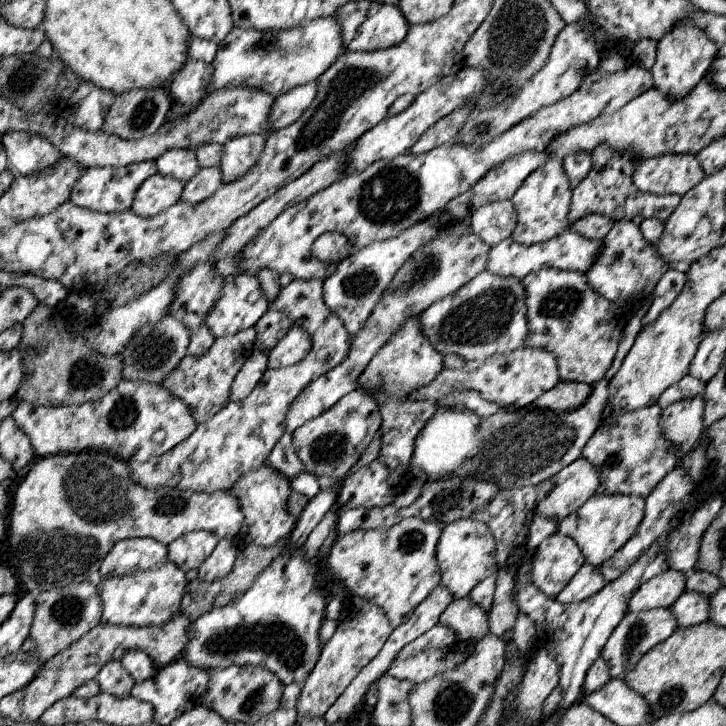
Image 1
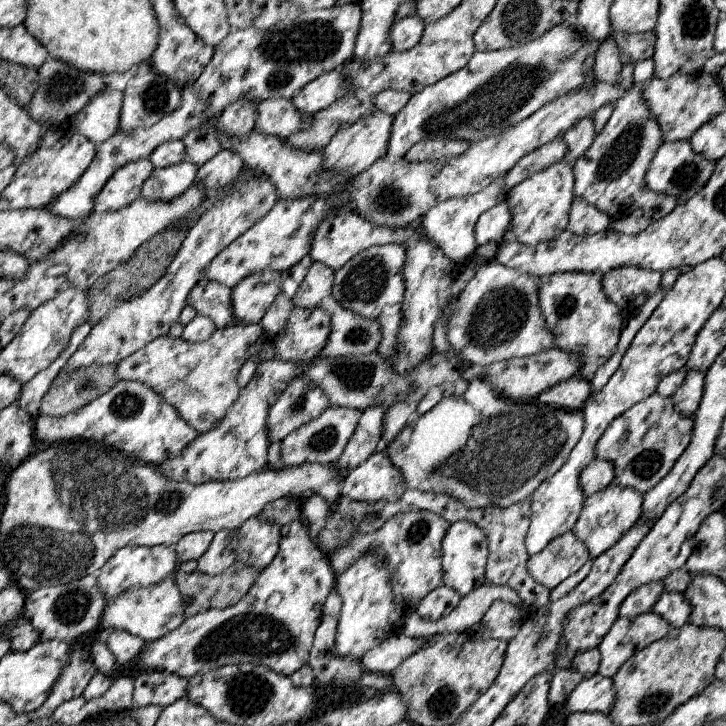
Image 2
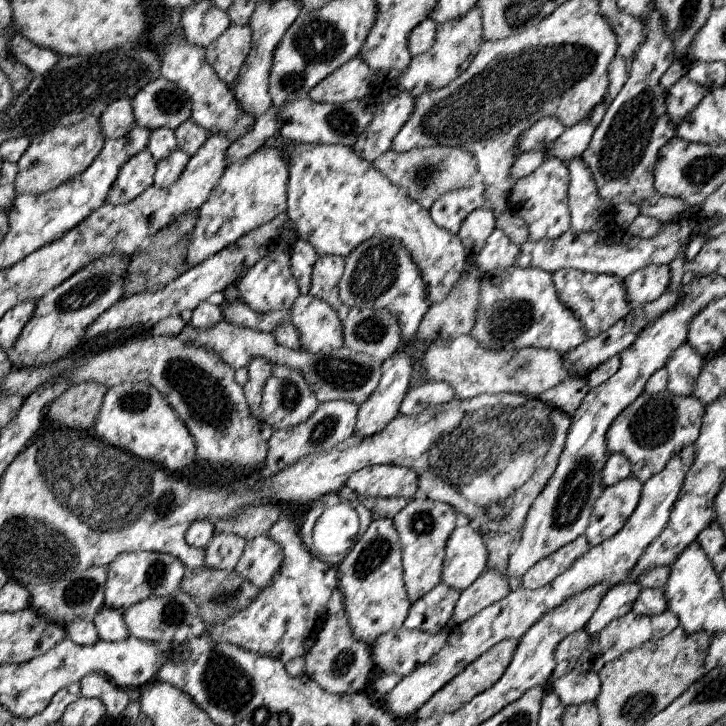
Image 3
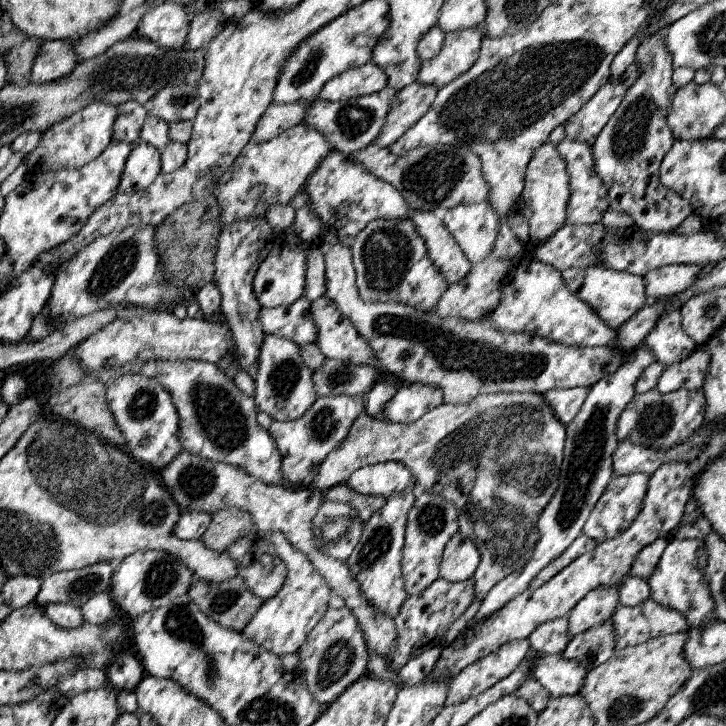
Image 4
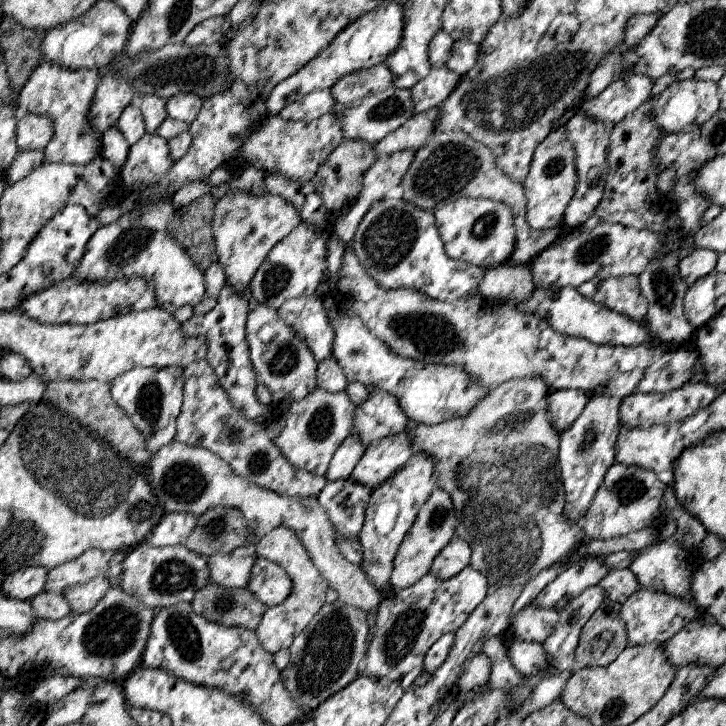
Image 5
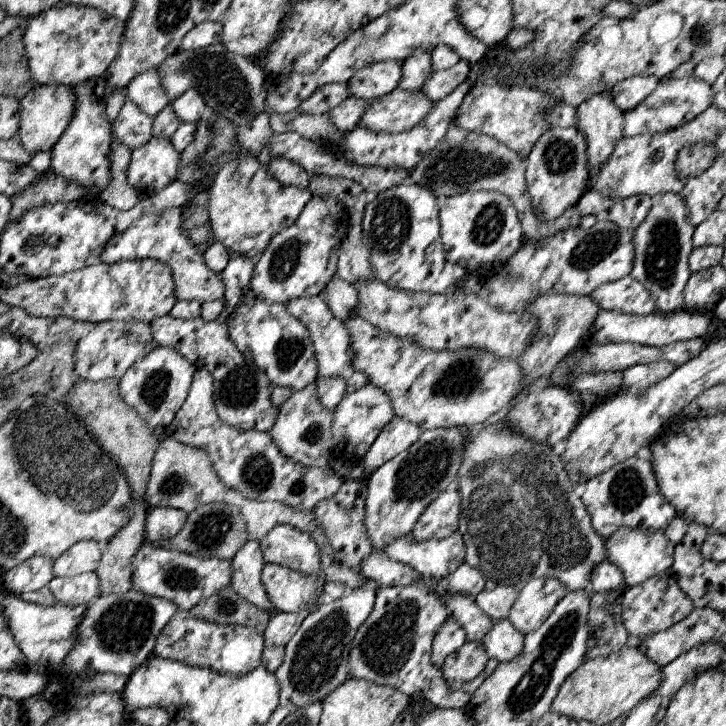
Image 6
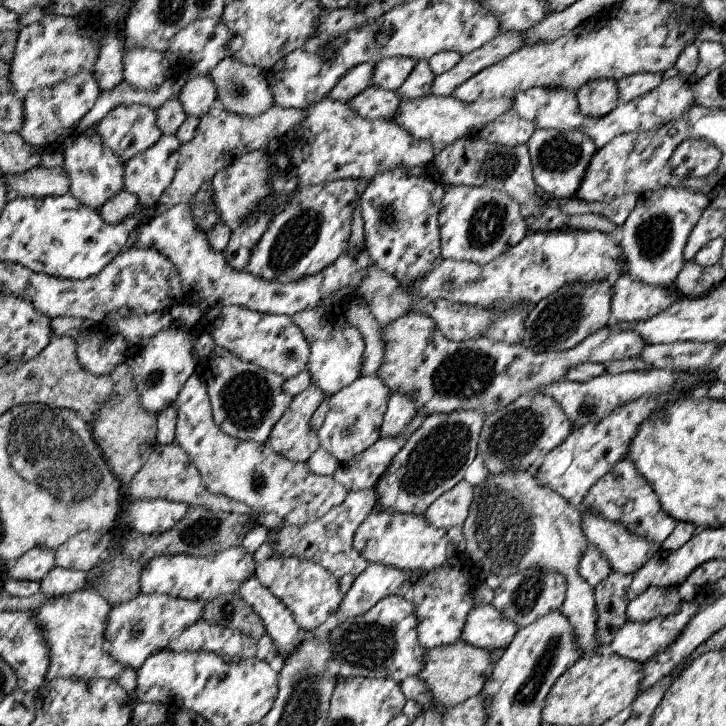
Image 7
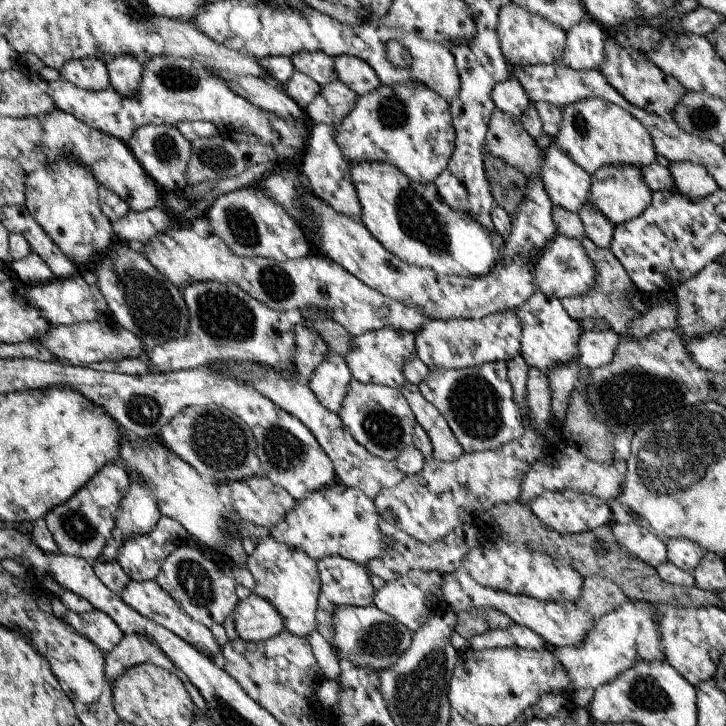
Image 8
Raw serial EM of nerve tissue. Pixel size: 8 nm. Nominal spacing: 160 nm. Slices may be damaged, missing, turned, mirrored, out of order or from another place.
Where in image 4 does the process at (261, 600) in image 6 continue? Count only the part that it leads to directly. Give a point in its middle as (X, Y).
(62, 500)

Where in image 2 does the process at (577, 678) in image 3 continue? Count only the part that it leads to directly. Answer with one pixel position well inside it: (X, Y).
(595, 694)

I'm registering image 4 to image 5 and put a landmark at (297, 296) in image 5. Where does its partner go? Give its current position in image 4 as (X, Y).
(297, 296)

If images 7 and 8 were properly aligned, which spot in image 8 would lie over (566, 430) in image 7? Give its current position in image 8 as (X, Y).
(159, 430)

